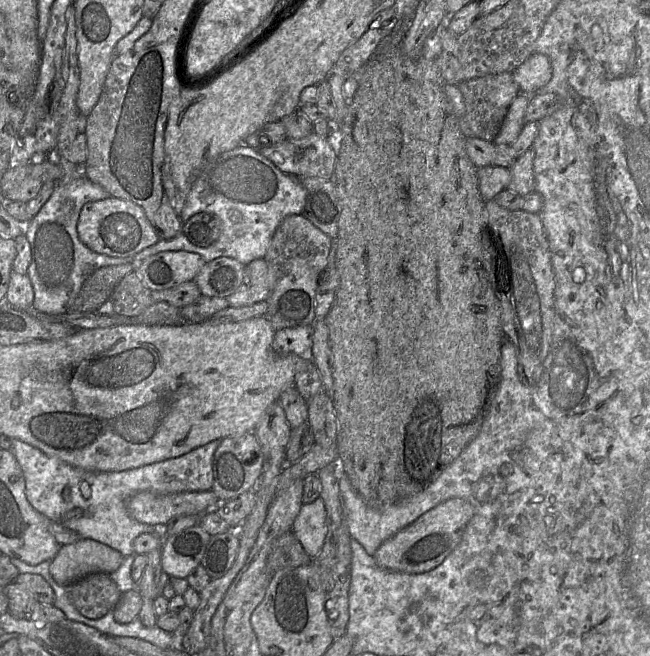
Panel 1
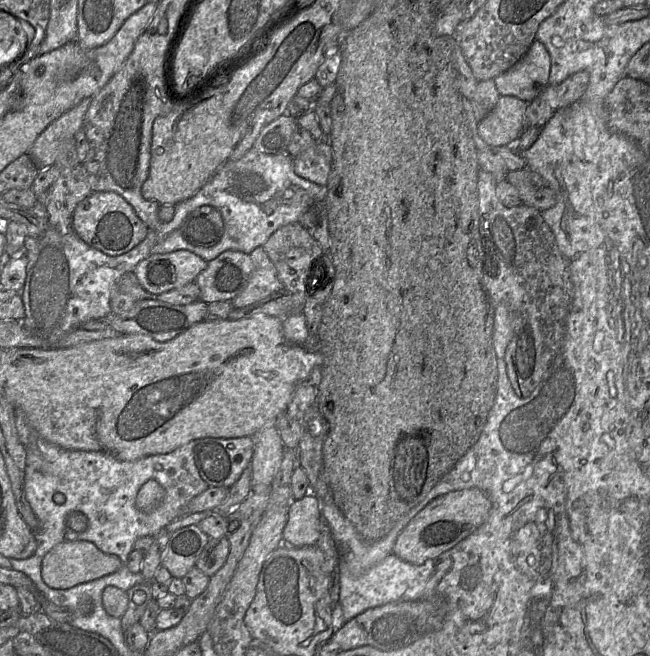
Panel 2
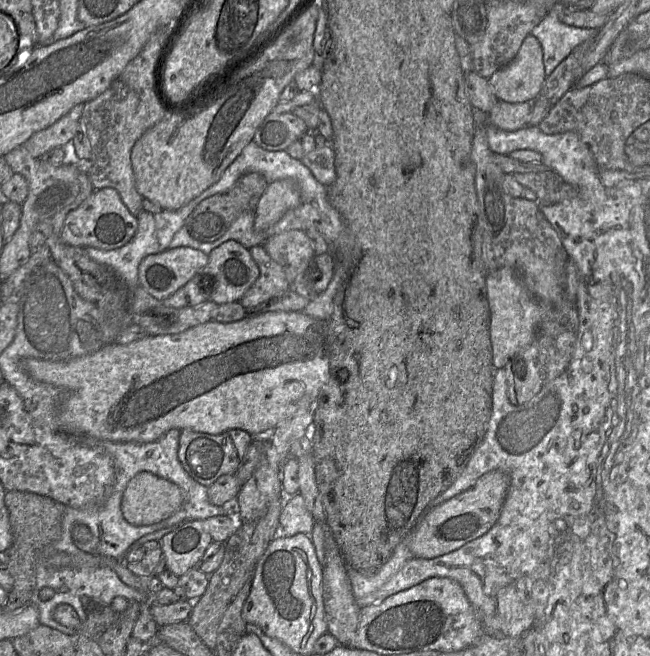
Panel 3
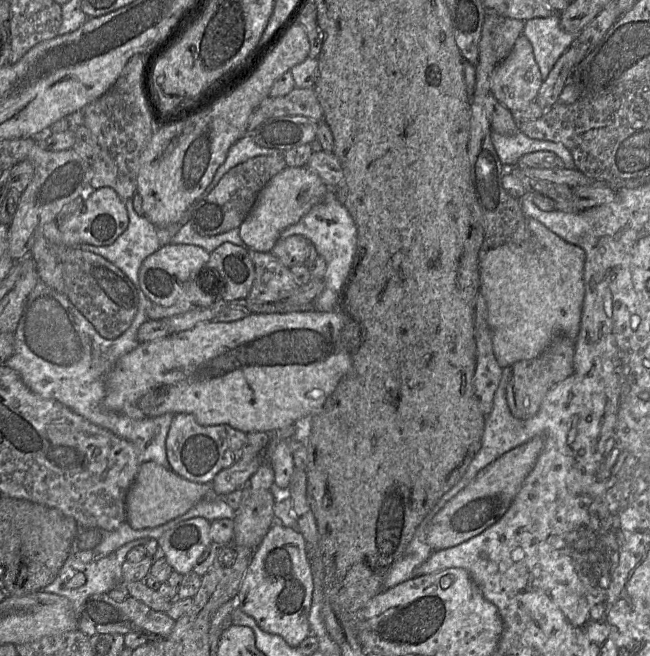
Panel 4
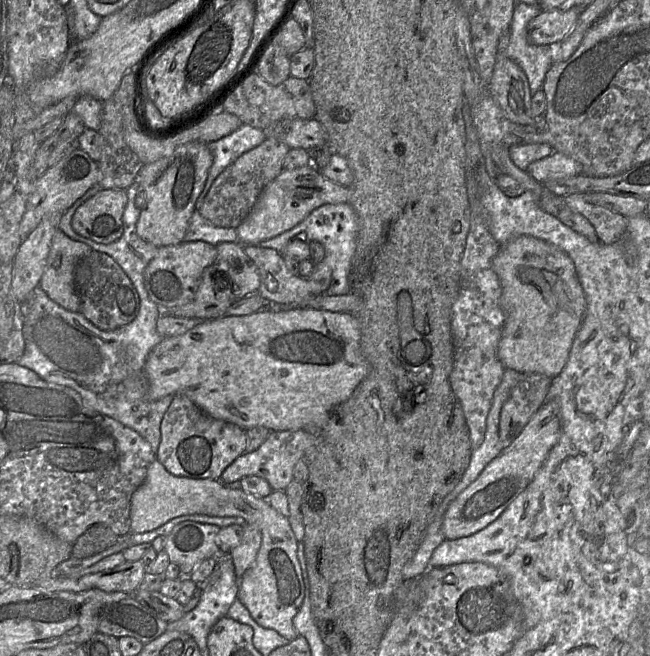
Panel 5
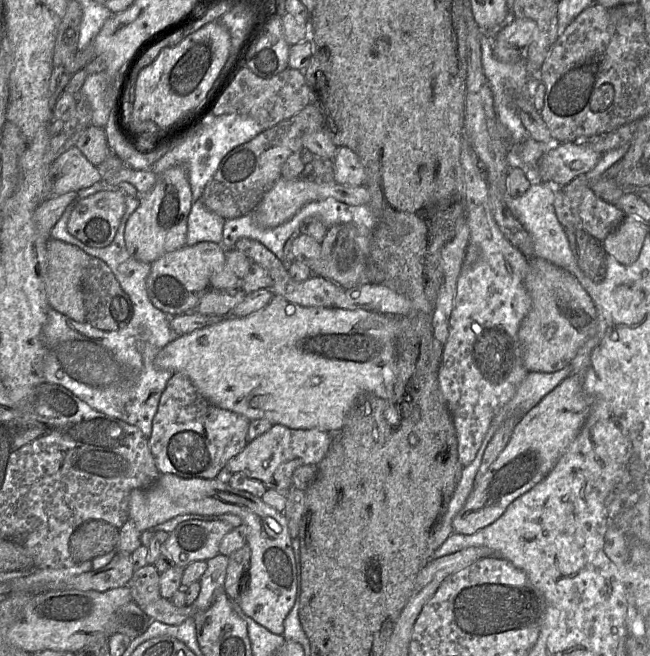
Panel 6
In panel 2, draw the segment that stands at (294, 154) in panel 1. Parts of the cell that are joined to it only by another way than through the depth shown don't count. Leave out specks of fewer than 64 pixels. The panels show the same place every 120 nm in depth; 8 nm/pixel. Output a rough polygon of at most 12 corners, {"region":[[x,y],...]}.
{"region":[[315,141],[293,158],[294,171],[327,187],[333,151]]}

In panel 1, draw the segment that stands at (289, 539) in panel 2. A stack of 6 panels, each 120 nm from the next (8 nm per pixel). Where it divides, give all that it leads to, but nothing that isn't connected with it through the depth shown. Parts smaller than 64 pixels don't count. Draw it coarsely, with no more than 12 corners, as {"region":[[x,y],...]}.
{"region":[[324,501],[303,504],[291,530],[315,559],[328,531]]}

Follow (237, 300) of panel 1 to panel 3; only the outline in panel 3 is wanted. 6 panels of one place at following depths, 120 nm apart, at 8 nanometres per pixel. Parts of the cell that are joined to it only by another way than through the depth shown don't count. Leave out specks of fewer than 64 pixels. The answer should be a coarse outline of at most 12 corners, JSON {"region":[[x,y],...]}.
{"region":[[262,245],[249,250],[259,277],[238,301],[245,309],[292,289]]}

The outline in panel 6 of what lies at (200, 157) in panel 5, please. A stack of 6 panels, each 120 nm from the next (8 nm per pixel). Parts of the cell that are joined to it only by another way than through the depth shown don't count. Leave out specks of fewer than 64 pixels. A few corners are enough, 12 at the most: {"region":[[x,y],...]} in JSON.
{"region":[[173,166],[127,220],[129,254],[152,263],[186,246],[192,193]]}

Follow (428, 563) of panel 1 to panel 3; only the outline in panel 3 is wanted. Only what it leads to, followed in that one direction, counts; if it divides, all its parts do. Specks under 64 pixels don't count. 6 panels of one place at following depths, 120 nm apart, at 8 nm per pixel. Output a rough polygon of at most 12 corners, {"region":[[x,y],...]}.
{"region":[[499,470],[423,514],[413,557],[432,559],[487,533],[510,476]]}

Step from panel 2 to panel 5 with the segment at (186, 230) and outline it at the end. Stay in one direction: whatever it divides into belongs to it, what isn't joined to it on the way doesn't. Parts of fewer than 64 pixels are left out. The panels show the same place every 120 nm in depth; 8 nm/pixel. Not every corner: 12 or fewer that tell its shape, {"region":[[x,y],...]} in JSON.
{"region":[[275,138],[217,176],[197,211],[236,229],[290,148]]}

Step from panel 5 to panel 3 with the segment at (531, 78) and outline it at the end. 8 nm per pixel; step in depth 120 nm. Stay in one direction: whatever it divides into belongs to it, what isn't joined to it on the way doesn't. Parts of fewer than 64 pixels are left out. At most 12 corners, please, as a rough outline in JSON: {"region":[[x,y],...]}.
{"region":[[547,15],[531,31],[543,50],[545,75],[599,29]]}

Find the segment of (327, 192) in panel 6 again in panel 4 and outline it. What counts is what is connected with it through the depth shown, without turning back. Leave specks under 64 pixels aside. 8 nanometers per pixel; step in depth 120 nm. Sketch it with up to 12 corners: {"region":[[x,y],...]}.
{"region":[[308,167],[266,183],[239,226],[245,247],[270,252],[329,189]]}

